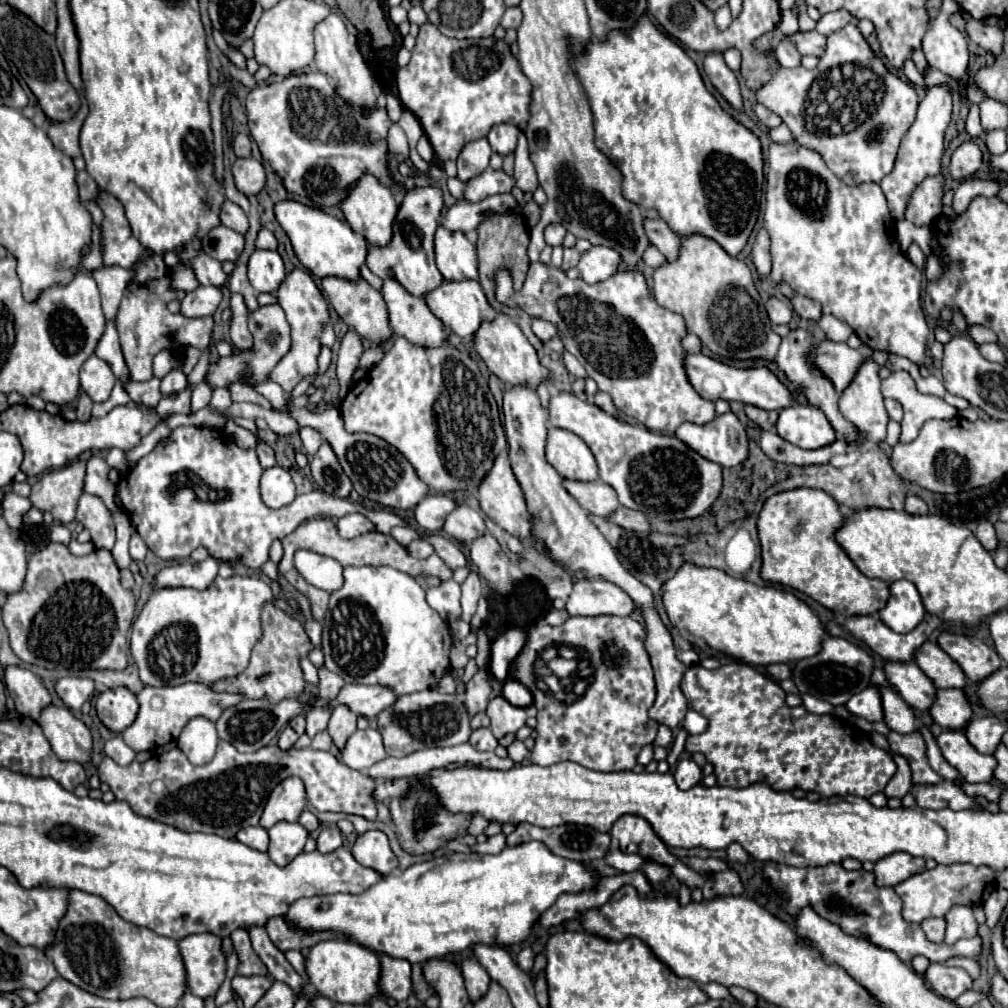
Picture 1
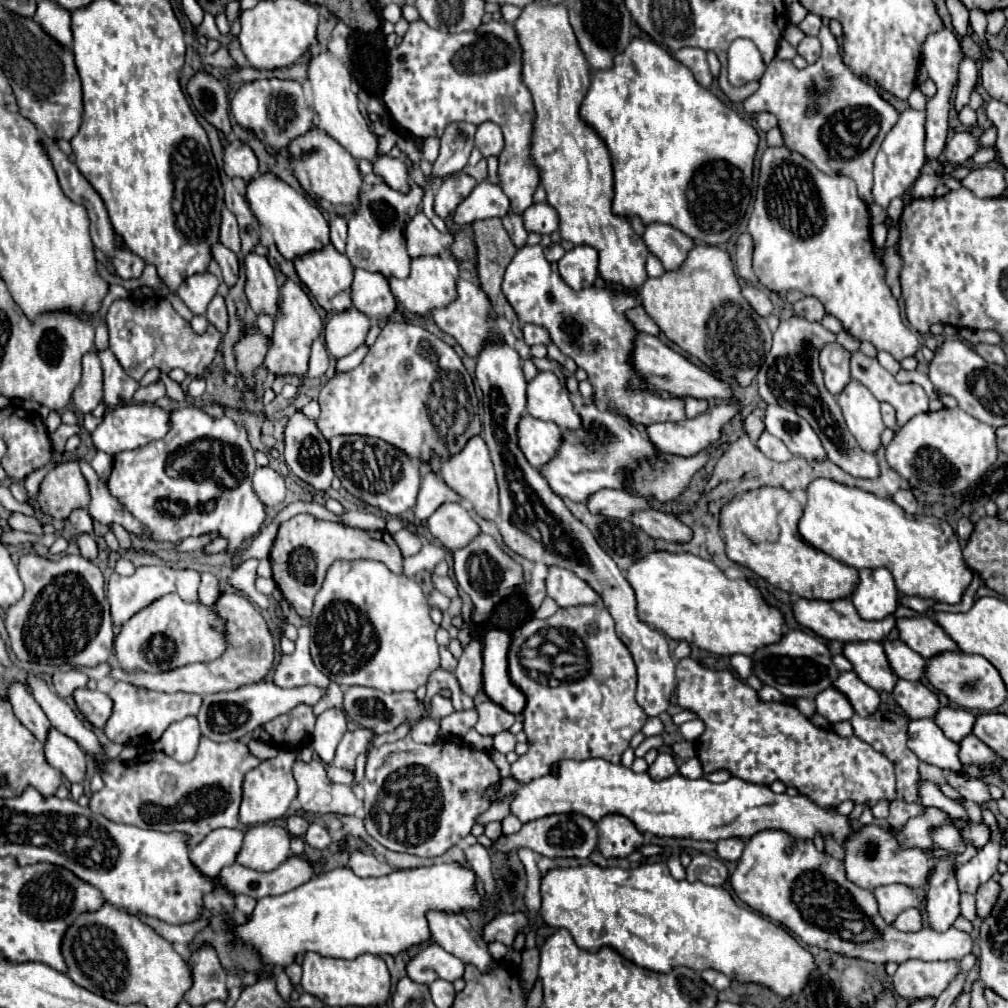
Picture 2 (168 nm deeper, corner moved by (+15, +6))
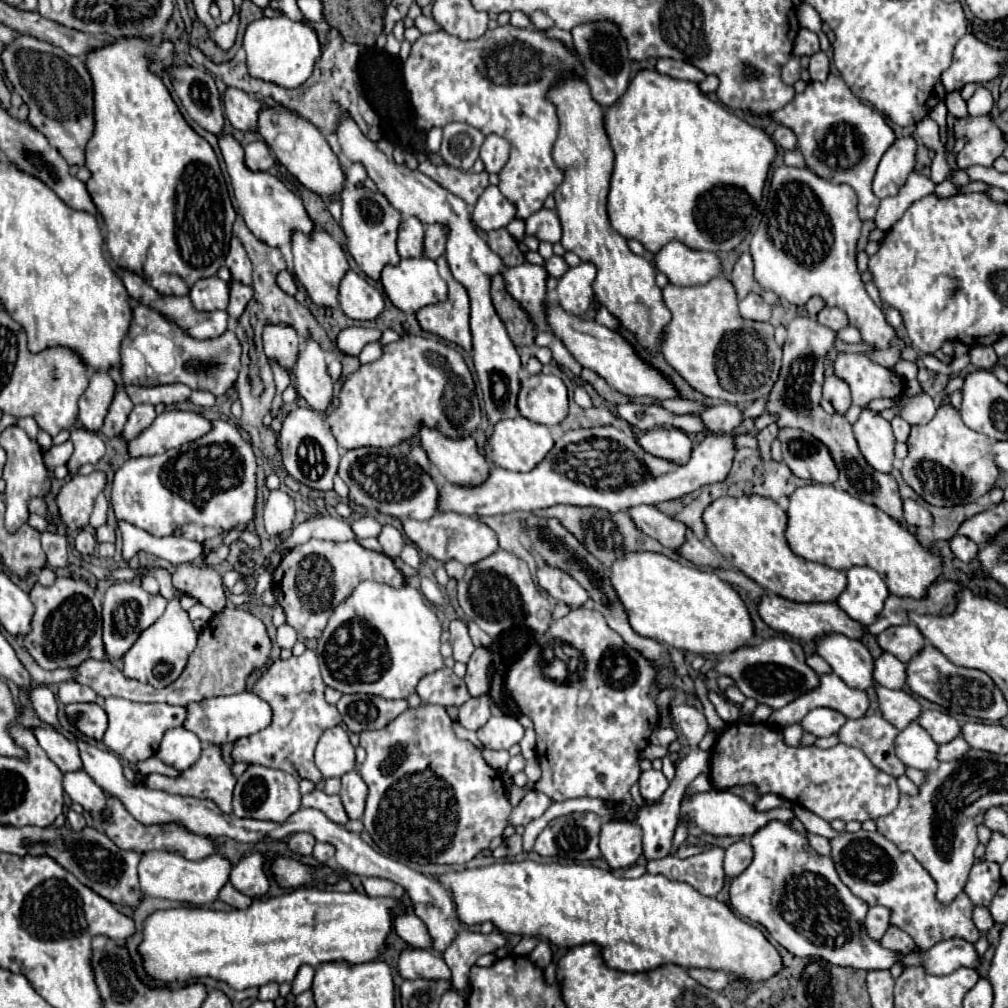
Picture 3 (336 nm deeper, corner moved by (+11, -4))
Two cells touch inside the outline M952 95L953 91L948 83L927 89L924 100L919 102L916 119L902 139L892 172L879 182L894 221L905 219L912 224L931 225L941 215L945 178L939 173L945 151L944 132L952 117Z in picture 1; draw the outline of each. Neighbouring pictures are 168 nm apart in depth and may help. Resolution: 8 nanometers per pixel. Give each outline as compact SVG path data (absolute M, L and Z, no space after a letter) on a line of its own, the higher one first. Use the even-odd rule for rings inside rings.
M948 83L938 84L927 89L924 100L919 102L917 116L902 139L897 151L896 163L892 172L879 182L884 192L890 215L894 221L904 219L904 211L912 191L926 178L937 176L941 170L944 150L944 132L951 122L953 91Z
M939 174L916 186L904 211L905 220L917 225L933 224L933 220L941 215L944 179Z

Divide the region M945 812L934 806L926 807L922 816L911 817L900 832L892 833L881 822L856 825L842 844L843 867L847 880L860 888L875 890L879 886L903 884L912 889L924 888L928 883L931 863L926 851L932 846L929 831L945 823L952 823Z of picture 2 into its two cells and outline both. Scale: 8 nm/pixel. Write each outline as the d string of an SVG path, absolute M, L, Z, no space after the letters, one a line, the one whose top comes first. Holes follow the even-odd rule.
M934 806L926 807L922 816L911 817L900 832L894 833L895 839L902 848L921 848L927 851L932 846L929 831L945 823L952 823L952 819L945 812Z
M881 822L856 825L842 844L843 867L847 880L860 888L875 890L879 886L903 884L912 889L924 888L928 883L931 863L926 851L921 848L902 848L894 833Z

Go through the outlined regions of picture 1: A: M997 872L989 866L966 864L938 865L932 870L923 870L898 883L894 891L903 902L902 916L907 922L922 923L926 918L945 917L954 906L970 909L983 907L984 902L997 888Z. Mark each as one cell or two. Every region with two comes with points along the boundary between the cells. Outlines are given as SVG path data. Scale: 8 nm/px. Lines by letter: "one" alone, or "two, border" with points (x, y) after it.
A: one

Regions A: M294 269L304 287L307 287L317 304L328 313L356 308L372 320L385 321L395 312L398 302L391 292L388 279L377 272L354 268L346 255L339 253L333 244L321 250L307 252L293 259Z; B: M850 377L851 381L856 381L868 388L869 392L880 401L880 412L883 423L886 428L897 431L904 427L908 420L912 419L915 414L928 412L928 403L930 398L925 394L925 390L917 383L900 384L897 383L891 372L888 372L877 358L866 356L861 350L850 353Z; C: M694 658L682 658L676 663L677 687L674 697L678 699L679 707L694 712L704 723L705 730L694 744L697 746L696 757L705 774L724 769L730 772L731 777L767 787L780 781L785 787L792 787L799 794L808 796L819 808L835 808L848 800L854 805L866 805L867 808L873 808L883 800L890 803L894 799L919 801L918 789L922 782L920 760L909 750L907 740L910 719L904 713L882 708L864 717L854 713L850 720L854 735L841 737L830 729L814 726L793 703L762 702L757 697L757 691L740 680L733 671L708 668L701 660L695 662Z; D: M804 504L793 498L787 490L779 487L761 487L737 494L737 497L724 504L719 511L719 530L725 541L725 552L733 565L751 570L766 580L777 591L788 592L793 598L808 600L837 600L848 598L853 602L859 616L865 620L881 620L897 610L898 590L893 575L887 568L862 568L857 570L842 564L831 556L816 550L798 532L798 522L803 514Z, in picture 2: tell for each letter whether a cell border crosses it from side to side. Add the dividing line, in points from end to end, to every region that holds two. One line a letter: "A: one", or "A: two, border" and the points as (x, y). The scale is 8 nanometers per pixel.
A: two, border (354, 268), (350, 284), (352, 307)
B: two, border (880, 402), (886, 401), (892, 407), (895, 412), (898, 428)
C: two, border (853, 735), (869, 743), (893, 764), (896, 798)
D: two, border (858, 570), (858, 582), (851, 592), (850, 598)

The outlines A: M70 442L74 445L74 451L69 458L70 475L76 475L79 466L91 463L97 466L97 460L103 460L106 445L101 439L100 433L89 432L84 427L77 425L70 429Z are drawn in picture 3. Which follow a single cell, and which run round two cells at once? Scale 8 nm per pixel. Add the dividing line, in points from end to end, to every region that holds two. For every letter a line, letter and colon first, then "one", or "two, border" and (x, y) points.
A: one

